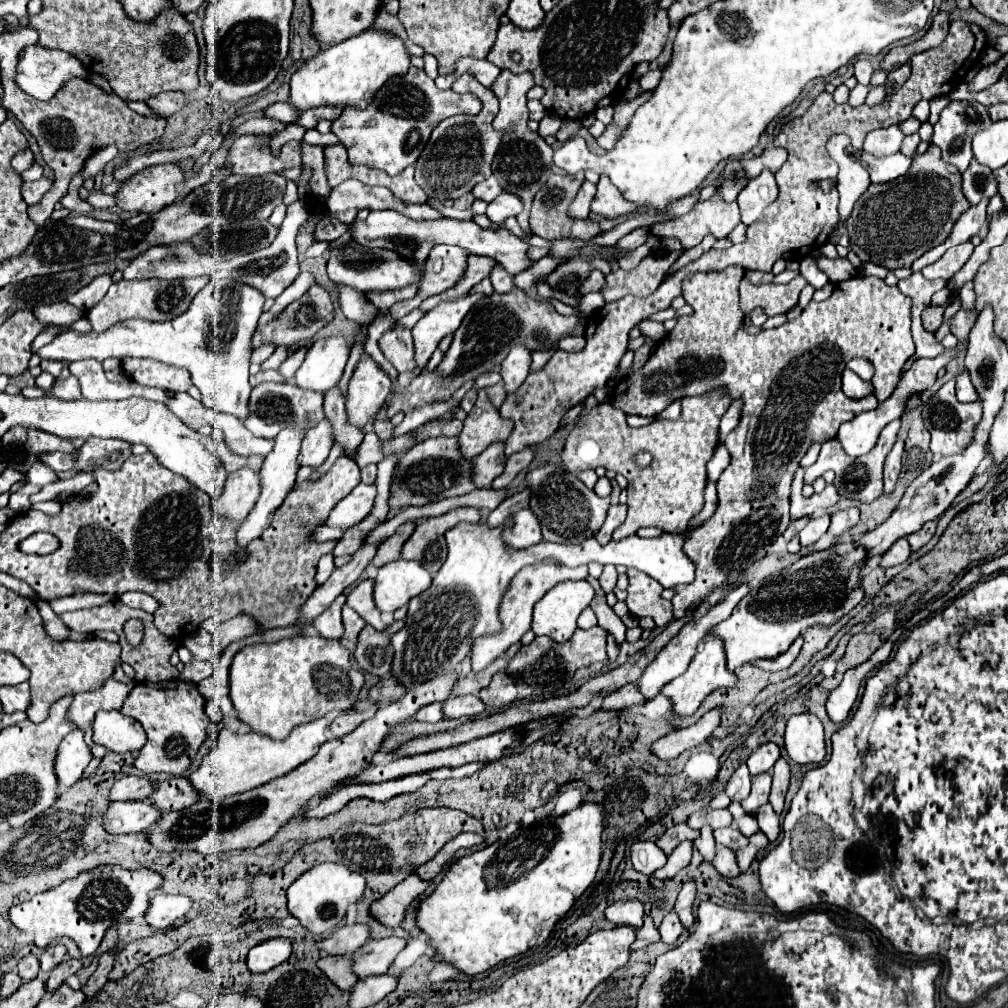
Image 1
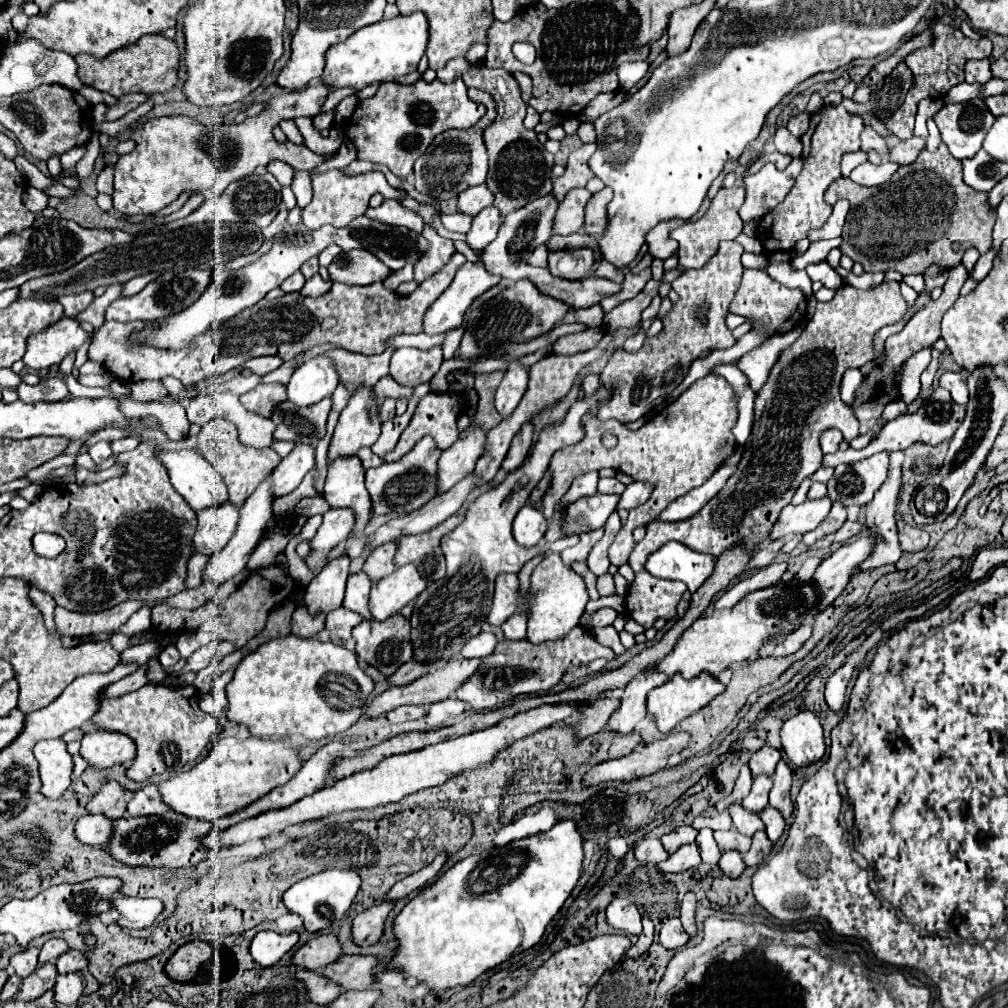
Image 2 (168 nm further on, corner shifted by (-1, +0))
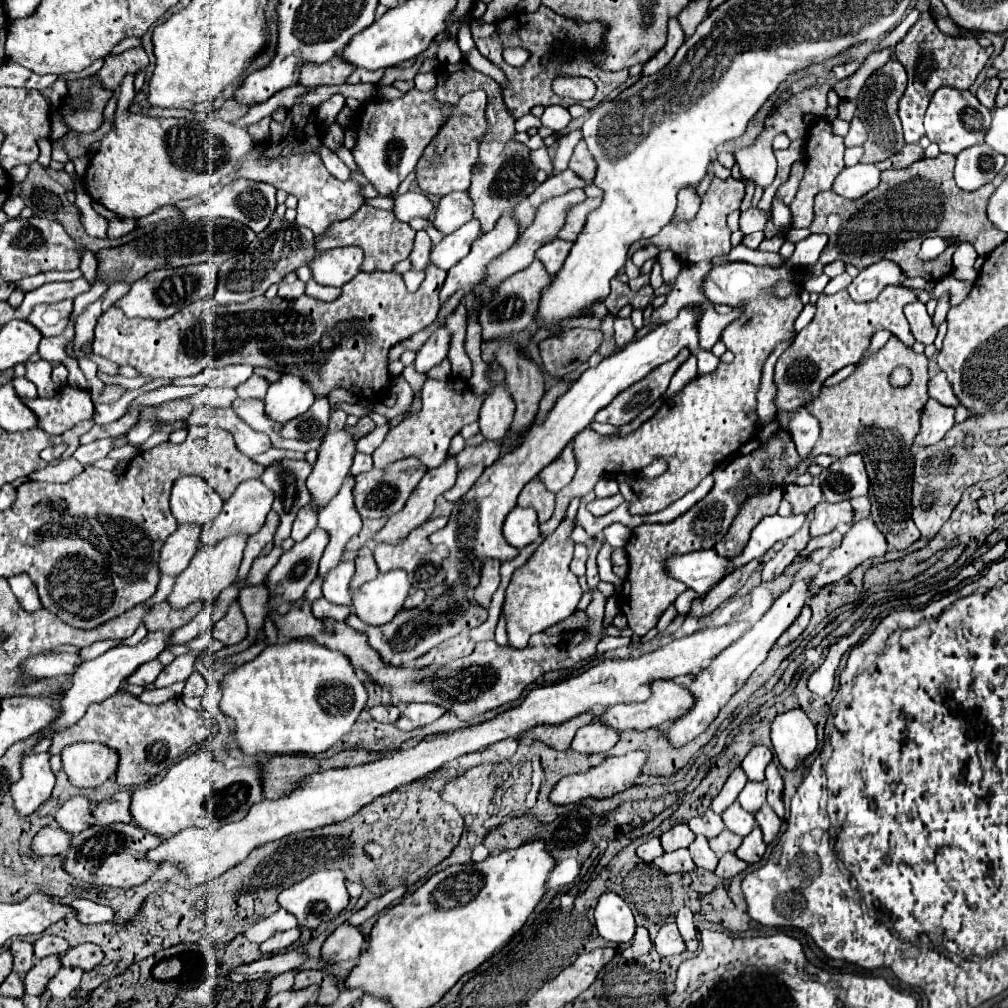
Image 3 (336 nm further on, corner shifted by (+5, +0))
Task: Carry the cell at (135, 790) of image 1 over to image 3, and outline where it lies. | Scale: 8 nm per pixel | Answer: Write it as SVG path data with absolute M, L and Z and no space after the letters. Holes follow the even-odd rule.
M75 796L71 800L67 800L57 812L55 812L55 820L57 824L67 830L67 832L83 832L89 826L93 826L93 816L91 816L91 808L95 808L95 802L85 798L85 796Z

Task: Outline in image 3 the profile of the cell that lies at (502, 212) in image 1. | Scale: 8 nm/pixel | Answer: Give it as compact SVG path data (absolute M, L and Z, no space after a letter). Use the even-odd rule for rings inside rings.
M469 220L467 224L463 224L463 228L455 230L453 234L445 236L445 240L437 246L433 246L431 250L431 262L443 270L449 270L453 264L457 264L463 256L467 256L471 244L475 238L479 238L481 232L481 224L479 220Z

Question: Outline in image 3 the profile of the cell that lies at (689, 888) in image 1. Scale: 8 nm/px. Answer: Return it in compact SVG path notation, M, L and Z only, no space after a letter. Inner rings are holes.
M683 906L679 912L677 912L677 926L679 926L679 932L687 944L687 950L695 952L697 946L699 946L699 938L697 938L697 930L695 930L695 922L693 922L693 914L687 906Z

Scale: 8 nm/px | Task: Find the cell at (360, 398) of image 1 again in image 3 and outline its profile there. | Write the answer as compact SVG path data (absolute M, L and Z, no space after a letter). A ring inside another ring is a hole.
M349 426L329 430L327 436L323 438L317 462L313 466L311 476L307 478L307 488L311 490L313 502L319 508L325 506L341 488L353 464L355 452L357 452L357 438L353 436Z

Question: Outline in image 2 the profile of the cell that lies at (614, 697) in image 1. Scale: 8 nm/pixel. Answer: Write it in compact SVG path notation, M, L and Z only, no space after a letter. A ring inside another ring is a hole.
M597 698L595 702L591 702L583 710L585 718L575 724L577 740L585 740L587 736L601 732L607 724L609 716L613 714L613 710L617 710L617 704L619 704L619 700L611 700L611 698Z

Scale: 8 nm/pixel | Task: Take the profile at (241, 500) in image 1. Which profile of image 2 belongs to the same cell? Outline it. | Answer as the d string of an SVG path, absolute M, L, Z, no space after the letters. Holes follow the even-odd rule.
M223 504L221 508L207 508L197 512L197 530L193 534L193 552L213 556L221 550L233 536L239 520L239 510L233 504Z

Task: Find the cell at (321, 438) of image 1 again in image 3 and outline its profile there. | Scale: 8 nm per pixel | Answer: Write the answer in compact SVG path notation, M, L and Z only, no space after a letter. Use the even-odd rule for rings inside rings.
M255 478L255 480L245 480L243 484L239 484L239 488L235 490L235 494L225 502L221 514L211 520L209 524L205 524L203 528L203 534L201 534L201 546L215 546L219 540L227 538L229 534L233 532L243 532L243 534L255 534L263 524L265 524L265 518L271 510L271 504L273 504L273 492L271 488L265 488L265 484Z

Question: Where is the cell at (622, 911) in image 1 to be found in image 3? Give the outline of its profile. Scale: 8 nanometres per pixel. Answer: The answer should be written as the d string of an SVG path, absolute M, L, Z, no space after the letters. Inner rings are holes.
M607 892L599 898L595 922L599 934L609 942L631 942L635 934L635 918L629 904L613 892Z

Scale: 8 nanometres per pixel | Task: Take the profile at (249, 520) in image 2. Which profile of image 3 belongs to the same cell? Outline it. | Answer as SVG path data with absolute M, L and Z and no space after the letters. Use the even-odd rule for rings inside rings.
M231 534L227 538L223 538L217 546L213 548L201 548L195 558L191 560L189 568L183 570L177 576L177 582L173 586L171 596L167 598L169 604L173 608L185 608L187 604L195 602L195 600L207 600L213 602L227 586L233 584L233 580L237 578L237 570L241 566L241 558L243 558L243 550L245 550L245 542L247 536L243 534Z

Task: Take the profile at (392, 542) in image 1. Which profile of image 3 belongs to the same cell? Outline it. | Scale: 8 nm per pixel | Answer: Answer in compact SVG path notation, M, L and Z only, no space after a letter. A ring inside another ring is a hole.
M363 546L355 558L355 578L351 582L351 588L359 588L363 586L365 582L373 580L377 574L379 574L379 568L375 564L375 558L373 558L373 550Z

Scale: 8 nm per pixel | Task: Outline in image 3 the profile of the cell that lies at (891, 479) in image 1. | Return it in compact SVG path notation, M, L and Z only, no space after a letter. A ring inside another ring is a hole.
M861 518L845 534L839 548L835 548L823 562L821 570L815 574L811 588L821 588L831 582L845 578L851 570L869 558L883 558L887 554L887 540L869 518Z

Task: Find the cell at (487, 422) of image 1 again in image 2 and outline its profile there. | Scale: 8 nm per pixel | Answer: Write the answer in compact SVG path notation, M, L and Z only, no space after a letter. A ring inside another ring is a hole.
M473 424L461 432L459 440L441 454L437 464L437 496L449 492L457 482L473 472L473 464L481 456L485 432Z

